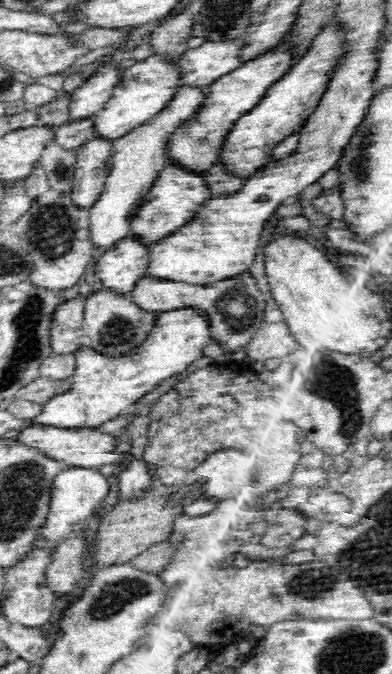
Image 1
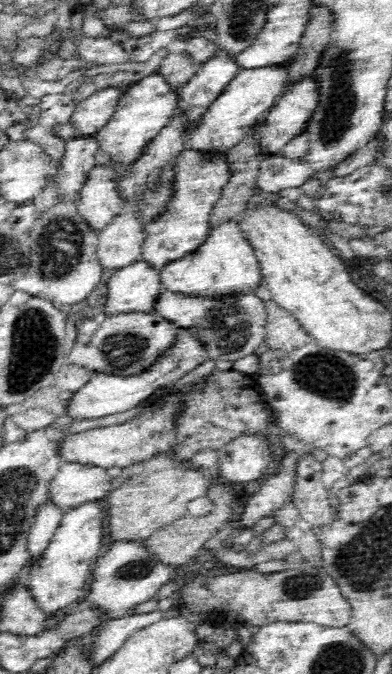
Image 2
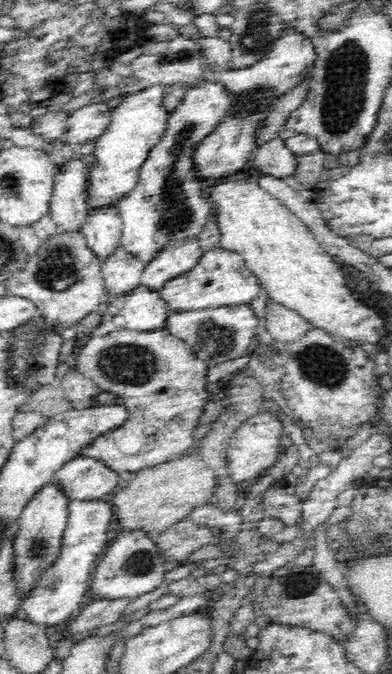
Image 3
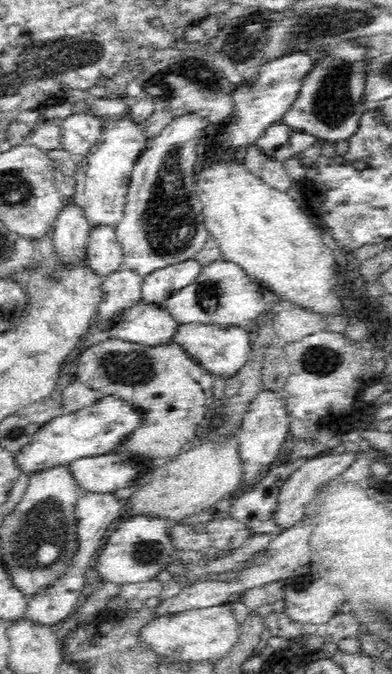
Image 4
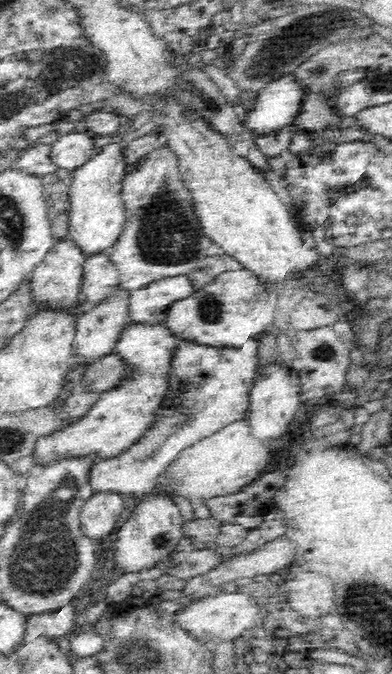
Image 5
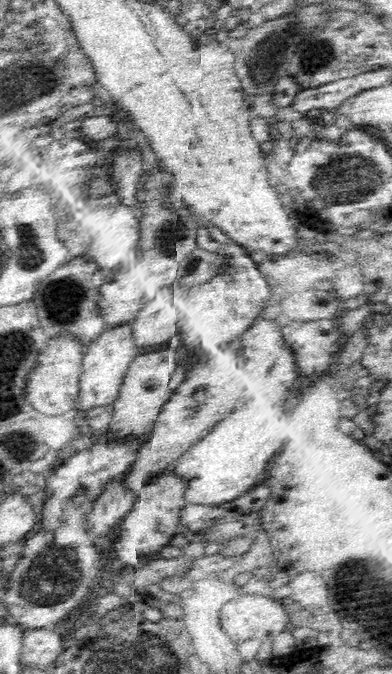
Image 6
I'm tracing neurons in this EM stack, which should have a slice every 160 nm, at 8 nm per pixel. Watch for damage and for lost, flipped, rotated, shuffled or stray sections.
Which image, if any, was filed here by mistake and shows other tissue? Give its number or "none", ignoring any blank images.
none

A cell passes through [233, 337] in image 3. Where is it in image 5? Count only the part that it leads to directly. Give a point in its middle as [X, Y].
[213, 383]

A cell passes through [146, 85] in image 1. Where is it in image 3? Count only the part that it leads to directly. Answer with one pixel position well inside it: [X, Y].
[136, 126]

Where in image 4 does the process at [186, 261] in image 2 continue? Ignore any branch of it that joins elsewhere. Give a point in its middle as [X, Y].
[224, 295]

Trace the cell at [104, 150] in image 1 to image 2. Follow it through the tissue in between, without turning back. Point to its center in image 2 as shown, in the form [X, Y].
[101, 204]

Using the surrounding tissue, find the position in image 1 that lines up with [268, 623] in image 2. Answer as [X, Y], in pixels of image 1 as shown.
[275, 618]

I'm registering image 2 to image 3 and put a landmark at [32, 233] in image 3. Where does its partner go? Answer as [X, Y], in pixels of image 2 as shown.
[30, 231]

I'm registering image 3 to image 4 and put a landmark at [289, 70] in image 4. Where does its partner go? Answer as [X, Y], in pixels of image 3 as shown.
[297, 74]

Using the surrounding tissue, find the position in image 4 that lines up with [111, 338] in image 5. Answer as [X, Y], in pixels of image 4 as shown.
[120, 336]

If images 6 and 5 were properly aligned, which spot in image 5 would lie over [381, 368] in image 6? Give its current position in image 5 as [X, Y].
[386, 371]

